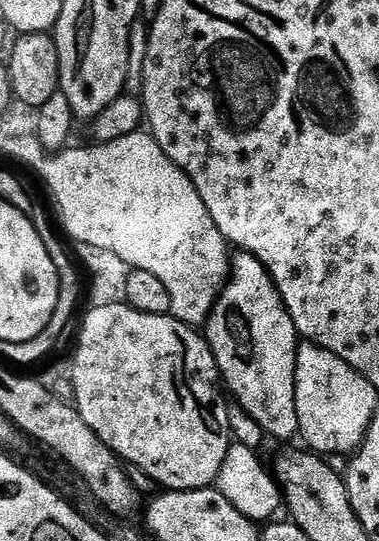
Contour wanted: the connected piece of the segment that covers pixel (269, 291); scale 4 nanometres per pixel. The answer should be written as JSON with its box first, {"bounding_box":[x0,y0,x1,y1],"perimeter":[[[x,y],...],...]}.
{"bounding_box":[204,255,300,439],"perimeter":[[[254,255],[233,256],[228,282],[204,324],[204,338],[210,344],[221,382],[233,402],[240,404],[269,438],[270,435],[274,439],[295,438],[298,418],[294,374],[300,336],[272,277]]]}

